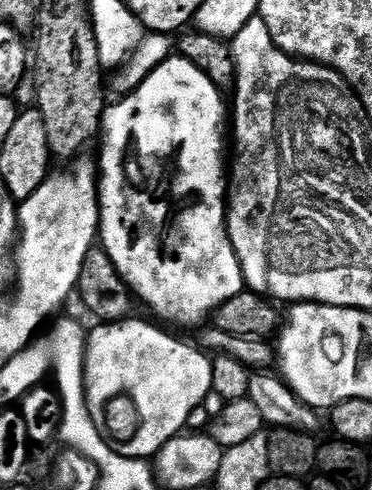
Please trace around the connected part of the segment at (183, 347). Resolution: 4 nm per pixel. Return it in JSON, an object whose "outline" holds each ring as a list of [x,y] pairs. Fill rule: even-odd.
{"outline":[[[123,320],[121,322],[107,322],[95,325],[95,330],[89,331],[86,340],[86,365],[84,367],[84,381],[86,383],[86,407],[96,424],[96,428],[102,433],[102,439],[110,445],[121,458],[141,458],[150,460],[157,456],[173,438],[179,437],[186,426],[186,421],[194,414],[194,409],[212,394],[212,368],[213,361],[197,345],[189,346],[162,330],[157,330],[150,322],[134,322],[135,320]]]}

